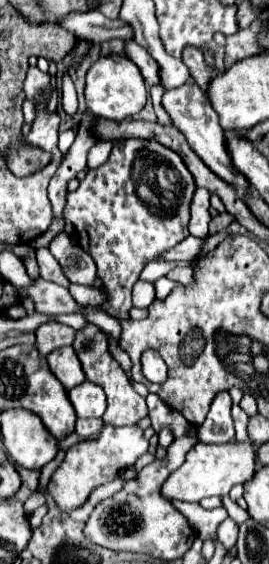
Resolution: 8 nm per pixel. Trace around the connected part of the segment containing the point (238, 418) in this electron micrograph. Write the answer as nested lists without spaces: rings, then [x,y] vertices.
[[[233,404],[231,409],[231,414],[236,423],[236,439],[240,441],[250,441],[248,435],[246,435],[246,421],[248,421],[248,415],[240,409],[240,405]]]

